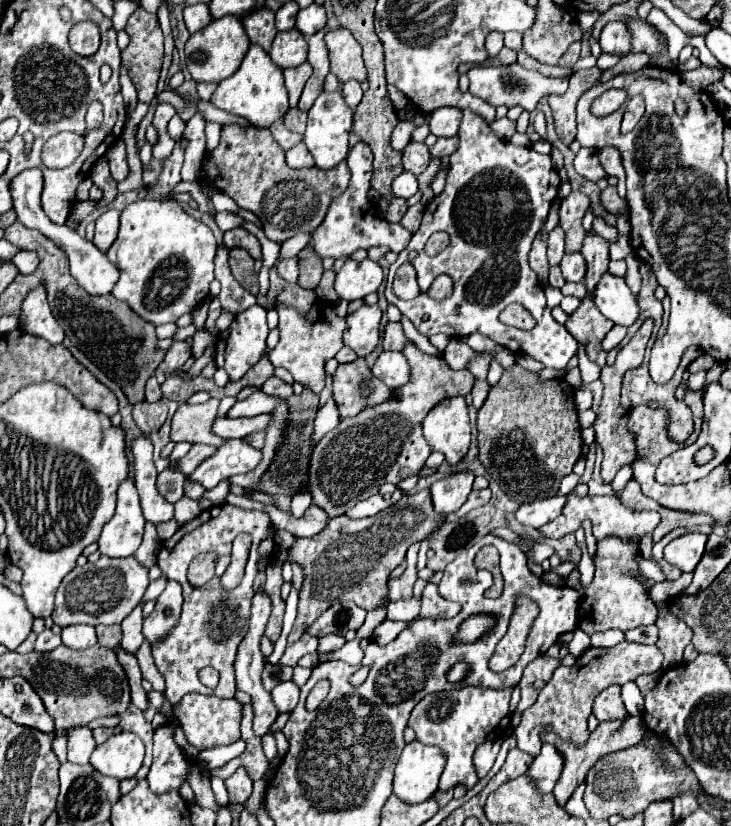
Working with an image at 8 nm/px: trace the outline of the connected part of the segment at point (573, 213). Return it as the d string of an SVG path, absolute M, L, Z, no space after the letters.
M572 192L560 204L560 226L566 232L566 252L578 252L584 242L586 230L582 228L582 216L588 210L590 200L582 192Z

